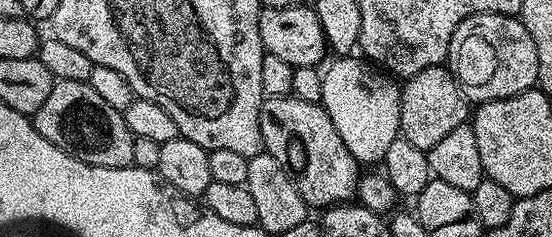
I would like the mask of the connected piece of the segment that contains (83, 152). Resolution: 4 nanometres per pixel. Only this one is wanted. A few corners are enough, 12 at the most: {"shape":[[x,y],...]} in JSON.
{"shape":[[55,82],[32,119],[52,146],[133,165],[135,137],[88,82]]}

